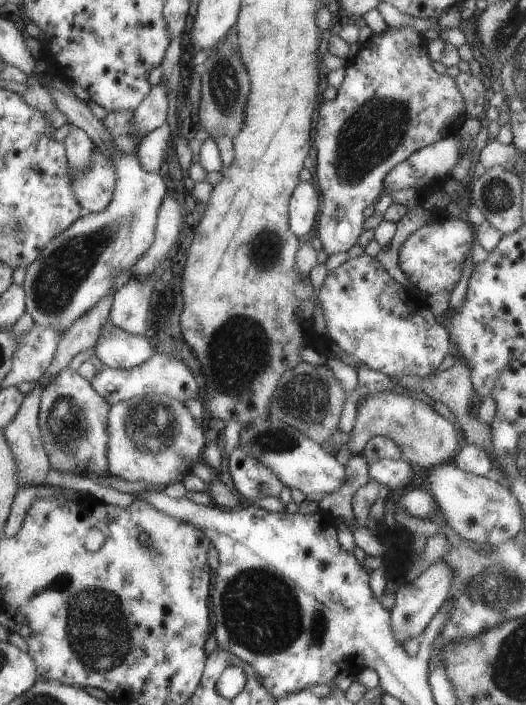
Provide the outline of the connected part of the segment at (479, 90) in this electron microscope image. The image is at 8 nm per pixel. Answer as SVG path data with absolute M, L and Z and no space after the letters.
M464 70L455 80L456 86L462 92L464 102L466 102L464 117L468 119L483 118L488 107L488 97L479 76Z

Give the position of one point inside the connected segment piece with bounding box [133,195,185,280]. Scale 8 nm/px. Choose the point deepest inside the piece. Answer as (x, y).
(170, 216)

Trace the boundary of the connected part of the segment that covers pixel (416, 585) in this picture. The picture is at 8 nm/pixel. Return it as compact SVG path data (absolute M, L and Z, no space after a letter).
M440 559L428 566L411 583L402 585L396 590L395 604L390 614L393 633L401 645L408 638L420 636L442 604L451 598L450 587L452 579L453 568L446 561Z

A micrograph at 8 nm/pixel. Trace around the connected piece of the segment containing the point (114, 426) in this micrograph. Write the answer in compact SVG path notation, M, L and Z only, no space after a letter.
M166 396L135 397L111 405L107 418L107 433L109 434L107 442L109 472L130 482L144 480L148 485L152 484L159 490L181 481L183 476L190 472L191 466L201 459L200 454L203 454L207 447L202 423L194 418L185 404Z

